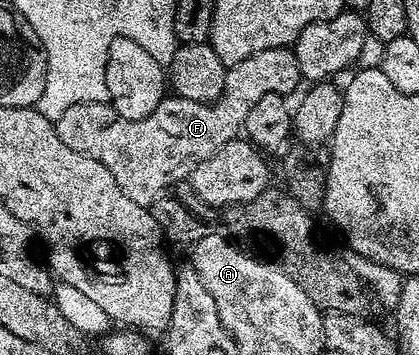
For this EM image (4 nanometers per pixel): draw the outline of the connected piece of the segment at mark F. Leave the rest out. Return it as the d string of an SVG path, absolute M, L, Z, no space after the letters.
M291 47L271 48L262 50L246 62L238 62L231 65L225 74L225 89L222 94L212 104L202 102L190 102L175 94L165 98L157 109L149 117L142 121L127 121L115 112L111 103L102 104L78 104L70 106L60 118L54 121L58 138L70 146L70 150L78 150L86 158L94 158L94 162L102 162L110 174L114 174L114 182L122 186L122 194L130 198L130 202L150 206L160 196L169 191L171 184L176 184L179 180L187 181L191 170L195 164L210 158L226 142L237 139L241 135L246 114L255 106L265 94L278 94L287 97L288 92L292 92L302 84L302 77L298 70L298 58Z

